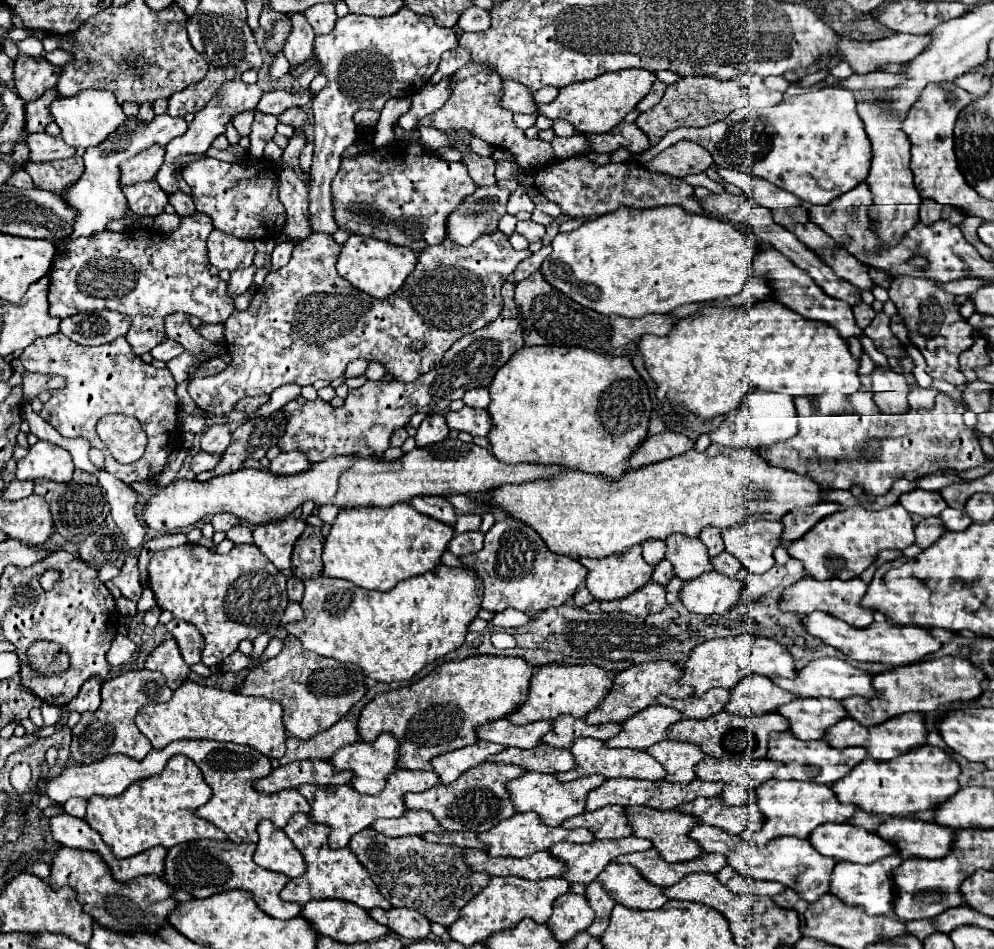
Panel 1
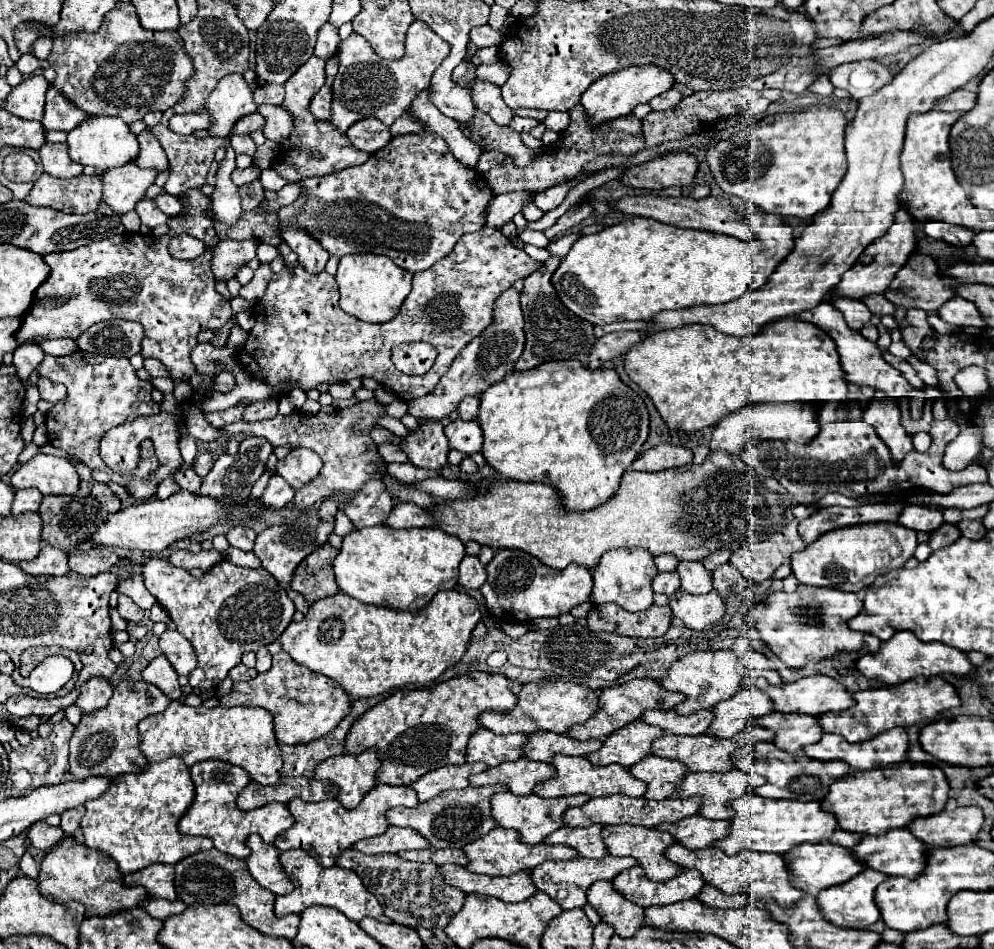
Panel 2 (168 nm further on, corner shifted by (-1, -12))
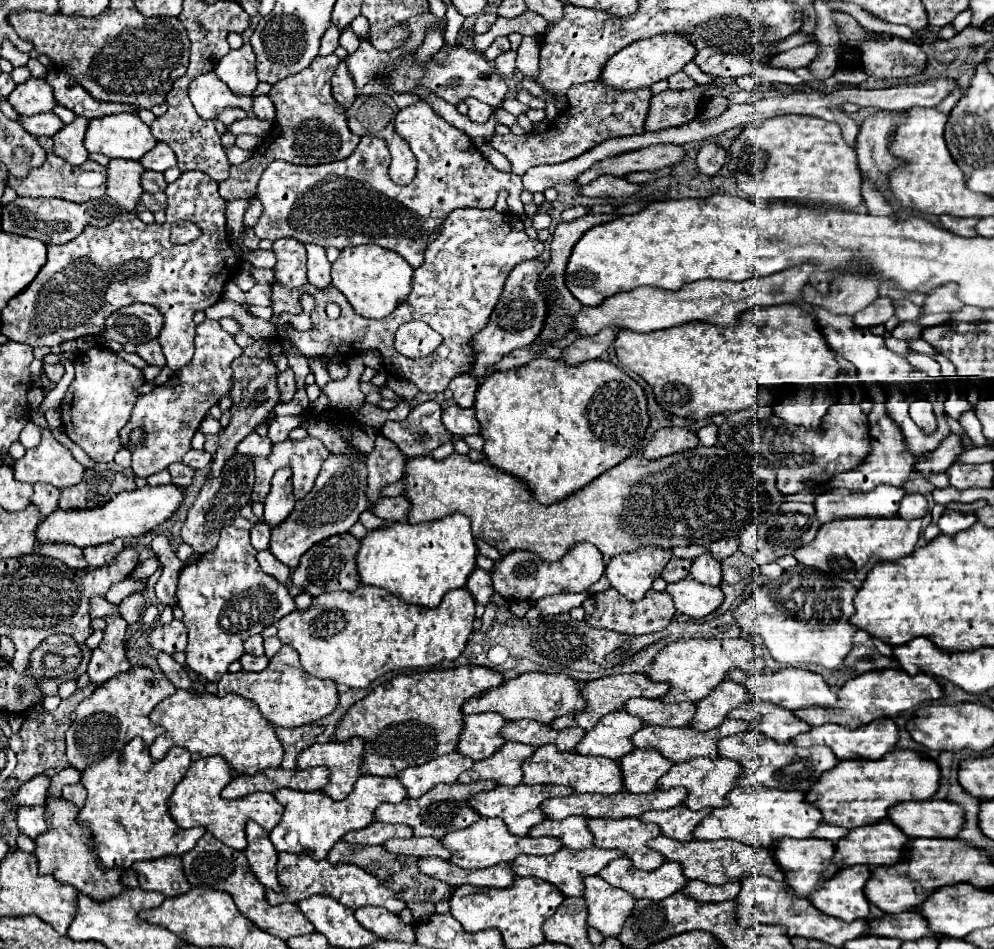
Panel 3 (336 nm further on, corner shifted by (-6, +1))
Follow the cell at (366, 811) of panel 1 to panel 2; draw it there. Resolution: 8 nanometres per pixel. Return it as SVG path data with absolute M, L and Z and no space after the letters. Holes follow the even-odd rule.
M379 783L375 789L371 789L371 793L367 793L367 797L363 797L359 807L355 807L355 809L343 809L343 805L339 805L337 799L327 799L327 801L319 801L319 803L291 799L287 803L287 807L289 807L291 815L295 817L295 825L275 839L275 847L279 851L297 849L297 847L305 849L319 861L319 865L333 867L335 859L339 857L341 851L345 851L347 847L357 843L359 839L375 837L375 835L381 835L389 829L387 817L385 817L385 813L389 809L415 807L415 805L419 805L417 793L409 785L391 787L391 785L383 785L383 783Z

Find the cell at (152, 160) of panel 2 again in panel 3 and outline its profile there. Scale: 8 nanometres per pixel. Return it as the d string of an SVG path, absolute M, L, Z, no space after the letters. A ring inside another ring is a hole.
M158 142L150 152L146 152L146 154L140 158L140 164L142 164L146 170L164 172L164 170L176 166L176 156L174 156L174 152L172 152L166 144Z

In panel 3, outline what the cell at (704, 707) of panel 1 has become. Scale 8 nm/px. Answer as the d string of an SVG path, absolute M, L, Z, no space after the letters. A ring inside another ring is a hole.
M632 698L626 702L624 712L646 720L652 726L688 726L692 714L696 712L694 702L680 702L680 704L664 704L662 700L650 698Z

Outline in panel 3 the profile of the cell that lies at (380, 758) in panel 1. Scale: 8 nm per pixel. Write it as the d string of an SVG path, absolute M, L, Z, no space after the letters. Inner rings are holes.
M352 738L348 742L326 742L326 744L314 744L312 748L306 748L296 758L296 768L314 768L314 766L326 766L330 772L328 784L322 788L324 794L332 800L344 800L352 788L354 782L360 778L360 764L364 754L364 740Z

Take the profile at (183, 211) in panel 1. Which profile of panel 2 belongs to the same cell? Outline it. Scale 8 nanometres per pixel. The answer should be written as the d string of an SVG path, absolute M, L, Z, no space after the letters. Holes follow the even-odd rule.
M161 195L161 197L157 197L155 199L155 203L157 203L157 207L165 213L165 215L169 215L169 217L175 217L175 215L179 215L181 213L181 201L175 197L175 195Z

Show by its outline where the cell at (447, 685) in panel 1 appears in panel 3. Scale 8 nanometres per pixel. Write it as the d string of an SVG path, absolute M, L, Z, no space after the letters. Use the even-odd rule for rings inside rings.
M482 666L414 672L414 676L398 674L356 702L344 720L336 724L334 738L348 740L360 736L364 740L364 776L396 776L408 766L420 766L434 756L454 752L462 732L462 704L502 682L504 676Z

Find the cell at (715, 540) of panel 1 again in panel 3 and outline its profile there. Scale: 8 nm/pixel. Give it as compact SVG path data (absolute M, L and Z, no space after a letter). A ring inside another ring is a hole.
M724 538L724 540L716 540L710 544L710 554L722 562L724 558L728 558L730 554L734 554L738 550L738 538Z

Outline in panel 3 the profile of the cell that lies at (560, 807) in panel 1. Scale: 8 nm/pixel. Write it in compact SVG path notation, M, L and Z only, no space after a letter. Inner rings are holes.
M496 786L490 792L480 792L474 800L472 800L472 810L478 812L480 816L488 816L488 818L500 818L504 820L504 824L508 826L508 832L512 832L514 836L526 836L528 830L532 826L536 826L538 822L544 820L544 814L540 810L540 804L548 798L556 798L556 796L570 796L574 794L572 788L568 786Z

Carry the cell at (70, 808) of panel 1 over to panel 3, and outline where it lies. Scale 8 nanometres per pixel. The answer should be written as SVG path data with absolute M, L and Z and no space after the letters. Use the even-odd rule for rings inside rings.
M78 782L78 784L64 786L64 790L62 790L62 796L64 796L68 802L76 804L78 808L82 808L82 806L84 806L84 800L86 800L86 790L84 790L84 788L82 788L82 784Z

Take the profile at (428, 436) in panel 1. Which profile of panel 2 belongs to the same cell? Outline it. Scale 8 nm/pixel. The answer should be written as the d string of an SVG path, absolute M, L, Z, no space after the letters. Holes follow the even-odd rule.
M427 421L401 441L401 449L409 461L423 469L441 469L447 465L447 437L439 421Z

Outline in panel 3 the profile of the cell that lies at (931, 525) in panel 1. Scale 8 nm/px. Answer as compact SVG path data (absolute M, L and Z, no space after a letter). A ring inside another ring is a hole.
M946 510L942 514L942 518L938 520L938 526L944 534L956 534L960 530L974 526L974 524L976 524L976 514L972 514L972 520L970 520L970 514L956 512L956 510Z

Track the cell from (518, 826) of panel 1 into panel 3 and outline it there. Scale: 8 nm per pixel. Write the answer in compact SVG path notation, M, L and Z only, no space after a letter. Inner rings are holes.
M480 818L478 822L474 822L472 826L464 828L464 830L448 832L440 842L452 854L448 862L452 862L454 866L464 868L464 870L488 868L488 866L494 866L498 862L512 862L520 854L548 856L548 854L554 854L562 847L558 839L552 837L530 838L530 836L524 836L524 838L516 838L508 832L506 824L498 818L494 818L494 820L492 818Z

